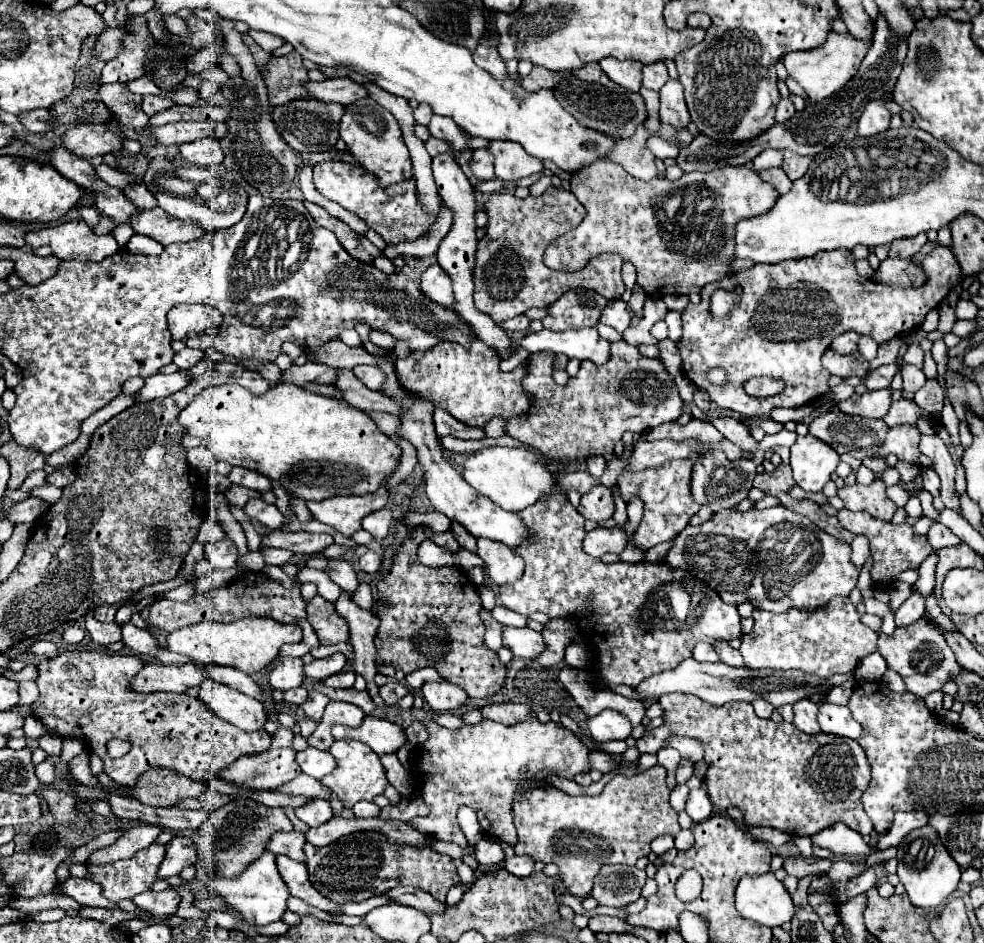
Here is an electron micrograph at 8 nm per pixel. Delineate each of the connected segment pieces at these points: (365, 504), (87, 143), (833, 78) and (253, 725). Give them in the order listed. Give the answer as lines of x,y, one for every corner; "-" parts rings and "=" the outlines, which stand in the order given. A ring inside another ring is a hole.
385,487
361,497
329,497
323,501
307,501
309,511
321,523
335,527
341,535
351,537
361,529
361,519
385,507
389,493
=
83,123
69,127
63,137
63,145
75,153
77,157
95,157
95,155
107,155
121,149
121,135
107,129
107,125
93,125
=
831,33
829,39
825,41
825,47
817,47
813,51
795,51
795,53
787,53
783,57
785,69
789,73
791,79
795,79
807,93
807,99
813,103
819,103
821,99
831,97
833,93
837,93
839,89
845,87
845,83
849,79
853,79
853,75
857,73
863,57
865,57
865,43
853,39
851,35
837,35
=
207,679
201,685
201,699
215,715
239,729
255,731
261,729
267,721
261,701
247,697
241,691
235,691
213,679

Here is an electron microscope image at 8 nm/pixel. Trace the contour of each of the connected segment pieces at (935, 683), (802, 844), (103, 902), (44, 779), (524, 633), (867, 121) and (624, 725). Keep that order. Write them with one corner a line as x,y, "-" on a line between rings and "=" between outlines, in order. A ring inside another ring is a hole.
923,619
907,627
897,627
893,637
881,633
877,649
887,661
889,669
897,671
903,677
907,691
917,697
927,697
929,693
941,689
943,683
949,681
949,675
953,677
961,673
961,665
955,661
955,655
945,643
943,635
935,627
929,627
929,623
925,623
=
797,836
794,837
794,842
798,847
798,850
803,855
804,858
809,859
813,856
813,844
811,841
811,837
809,836
=
69,877
67,883
63,885
63,893
71,895
77,903
81,905
91,905
91,907
105,907
105,909
117,909
115,903
105,899
103,887
91,879
77,879
=
47,759
47,761
43,761
43,763
39,763
39,765
35,767
35,773
37,773
39,783
41,783
41,785
45,785
45,787
49,787
49,785
53,783
53,779
55,779
53,763
51,763
49,759
=
503,627
503,647
507,647
515,657
535,659
543,649
543,637
529,627
=
879,99
877,103
869,103
869,107
865,107
859,117
859,137
873,137
889,129
891,113
883,107
883,101
885,99
=
603,711
597,717
587,719
587,733
597,743
613,741
613,739
627,739
631,733
631,723
625,715
617,711

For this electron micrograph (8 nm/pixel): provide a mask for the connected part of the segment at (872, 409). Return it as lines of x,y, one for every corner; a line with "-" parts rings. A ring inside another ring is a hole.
881,389
881,391
867,391
865,395
851,395
849,399
837,403
839,411
847,415
857,415
857,417
869,417
869,419
881,419
889,407
891,407
891,389

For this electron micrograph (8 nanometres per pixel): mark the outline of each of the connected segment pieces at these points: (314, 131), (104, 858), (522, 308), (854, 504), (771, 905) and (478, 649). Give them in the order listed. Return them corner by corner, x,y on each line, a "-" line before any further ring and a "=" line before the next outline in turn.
297,99
273,109
273,121
281,137
299,153
303,151
329,151
339,139
339,121
345,107
341,103
325,103
317,99
=
139,825
127,829
113,845
97,849
93,855
89,855
85,865
107,865
119,859
131,859
137,851
149,847
159,833
161,829
155,825
=
549,187
539,197
525,197
519,199
511,193
493,193
489,201
485,203
485,213
489,217
487,221
487,235
477,243
475,253
475,269
473,269
473,283
475,283
475,307
483,313
487,313
495,323
501,323
505,319
511,319
515,315
525,313
529,307
547,307
555,299
559,299
561,293
565,293
569,287
585,287
599,291
607,299
621,299
625,293
625,285
621,279
621,267
623,259
615,253
601,253
575,273
569,271
553,271
543,263
545,249
555,241
557,237
565,235
565,231
571,231
577,227
585,217
585,207
577,201
577,197
571,191
565,191
563,187
=
875,479
871,485
855,483
855,485
843,487
837,491
837,495
841,497
847,509
867,511
869,515
881,521
891,521
891,517
897,511
897,505
891,499
887,499
885,485
879,479
=
773,873
743,877
737,885
735,907
743,919
765,927
781,927
793,917
793,901
781,881
=
415,527
405,539
405,543
397,549
389,575
377,583
377,601
383,601
383,605
375,607
375,615
381,621
375,635
377,665
391,665
395,669
401,669
405,675
421,667
433,667
443,679
449,679
451,683
459,685
469,697
489,697
501,689
505,681
505,665
497,659
495,651
489,651
483,645
485,627
479,617
481,599
479,599
477,587
467,577
467,573
459,567
433,569
433,567
421,565
417,561
417,547
423,539
431,539
437,545
451,551
459,549
459,543
455,541
451,531
433,535
425,527

